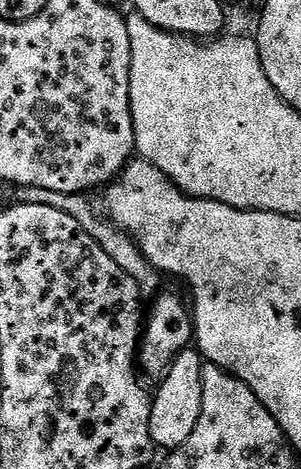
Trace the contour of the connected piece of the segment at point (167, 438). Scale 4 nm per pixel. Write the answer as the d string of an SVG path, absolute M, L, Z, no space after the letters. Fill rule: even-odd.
M189 348L181 350L167 370L159 379L160 387L155 387L150 412L150 436L153 447L171 452L186 444L190 432L198 424L198 416L202 416L202 372L206 362L199 350Z

